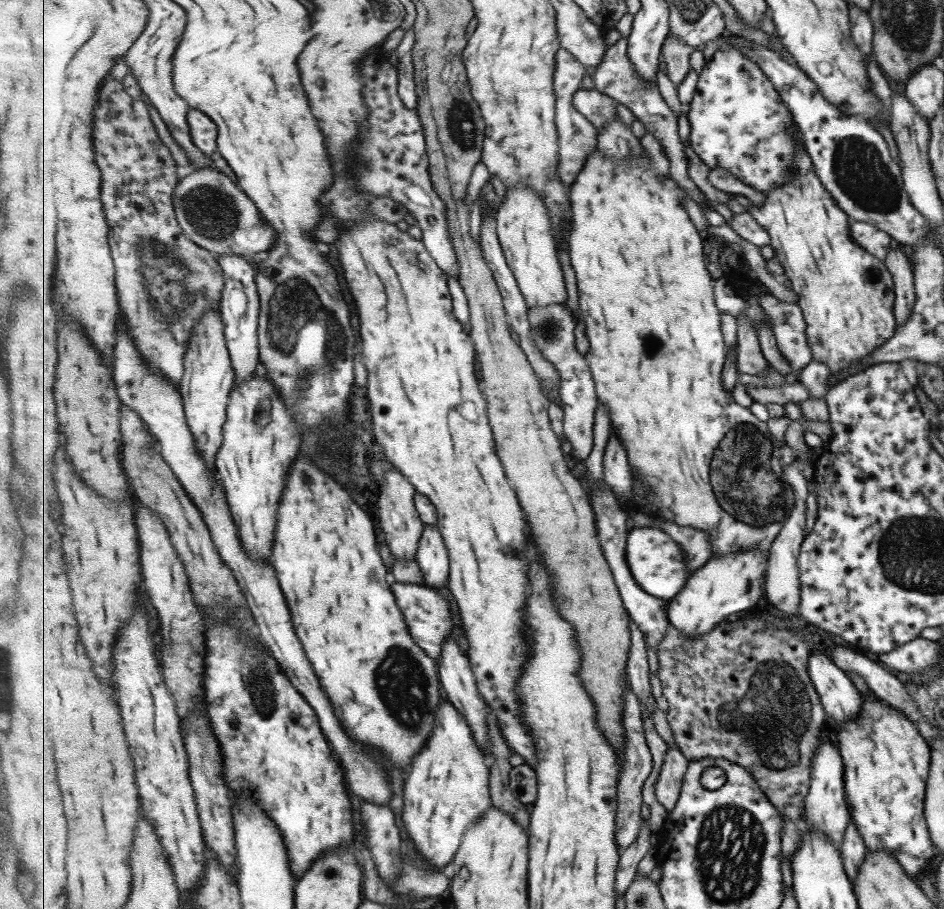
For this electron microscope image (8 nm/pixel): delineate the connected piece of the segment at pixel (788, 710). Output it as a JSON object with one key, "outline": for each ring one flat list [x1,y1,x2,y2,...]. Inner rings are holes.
{"outline":[[749,615,748,617,737,616,727,619,717,625,709,634,689,636,687,633,677,629,673,623,669,625,669,631,663,639,663,643,658,646,657,657,659,660,658,677,662,683,662,693,667,699,670,707,668,708,668,722,673,729,676,744,681,748,682,754,691,762,705,758,725,758,733,763,749,769,757,783,768,795,776,808,783,815,787,816,796,825,799,825,800,818,803,818,804,800,807,798,809,786,811,786,812,760,815,757,817,743,817,734,819,726,823,722,823,708,819,696,812,684,808,674,808,655,807,654,807,635,797,633,796,628,793,631,787,627,777,627,769,625,767,621]]}

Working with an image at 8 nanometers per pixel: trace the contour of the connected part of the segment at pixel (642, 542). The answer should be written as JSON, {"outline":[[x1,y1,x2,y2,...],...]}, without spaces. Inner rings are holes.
{"outline":[[657,526,633,528,628,532,627,540,627,561,643,590,669,602,684,590,693,572,689,572,681,543]]}

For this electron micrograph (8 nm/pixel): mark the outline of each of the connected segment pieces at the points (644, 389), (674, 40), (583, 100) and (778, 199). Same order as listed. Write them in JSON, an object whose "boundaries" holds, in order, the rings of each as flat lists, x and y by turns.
{"boundaries":[[[597,147,593,155,589,156,584,164,584,169,577,175,571,186,572,200,572,229,569,239,569,257,572,268,576,273,579,296,579,307,585,331,589,341,588,357,589,366,592,368,593,377,597,383,597,395,611,411,613,421,612,433,617,433,623,439,623,445,629,453,629,465,638,480,646,480,653,492,649,490,653,505,663,511,663,515,671,522,681,526,705,529,711,535,711,549,713,556,741,551,741,549,763,549,765,553,772,550,773,541,780,534,789,518,789,512,795,507,796,496,780,478,780,468,776,465,778,456,777,442,769,430,767,422,762,422,747,407,740,406,731,397,731,391,725,388,724,366,727,360,727,348,724,342,723,316,715,304,713,294,713,276,707,270,705,248,709,240,703,240,704,232,699,232,697,226,691,222,685,206,684,198,689,199,689,192,672,175,657,173,653,165,653,157,649,151,643,150,635,155,631,161,621,161,617,157,607,157,605,151]],[[670,33,665,41,660,60,667,64,668,78,676,85,687,80,691,70,691,54,695,47]],[[581,89,574,96,576,109,597,127,598,132,617,117,617,101,597,89]],[[793,121,793,132,797,132,797,136,799,136,797,142,799,142,799,146,801,146,801,151,797,151,795,165,791,167,791,179,789,179,789,183,785,183,785,185,781,185,781,187,775,187,773,191,769,191,769,193,765,194,765,202,760,206,753,204,753,200,749,200,747,196,738,195,736,197,738,202,744,206,747,212,750,213,755,220,757,220,757,223,762,228,765,228,767,233,770,235,770,245,775,251,775,258,778,259,778,262,781,264,781,267,786,273,785,278,792,283,793,289,798,296,798,304,801,307,805,323,804,334,806,335,807,345,811,350,811,359,819,359,819,363,825,363,825,365,829,367,829,375,831,375,831,373,835,373,835,371,841,371,843,367,853,366,853,363,861,363,861,359,865,358,865,355,869,355,869,353,876,351,876,348,879,348,881,344,885,343,885,340,888,340,892,336,892,332,896,325,892,313,894,285,890,273,884,266,883,260,880,260,877,257,867,253,867,251,862,250,850,238,848,216,844,210,840,209,836,204,836,201,833,199,828,189,821,184,820,179,816,175,816,171,813,168,812,159,808,155,808,152,805,151,805,145,803,144,801,138,801,127,799,127,795,121]]]}

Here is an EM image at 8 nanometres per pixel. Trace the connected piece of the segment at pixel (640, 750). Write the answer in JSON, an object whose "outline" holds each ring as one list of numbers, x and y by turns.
{"outline":[[628,682,627,696,624,697,624,729,627,730,628,740,624,745,624,762,622,773,620,774,619,797,620,806,617,814,617,843,621,850,635,844,639,840,643,831,644,820,641,816,641,806,643,806,643,784,653,772,653,756,647,746,645,730,643,730,643,716,641,716,641,703,639,696,634,692,631,682]]}

